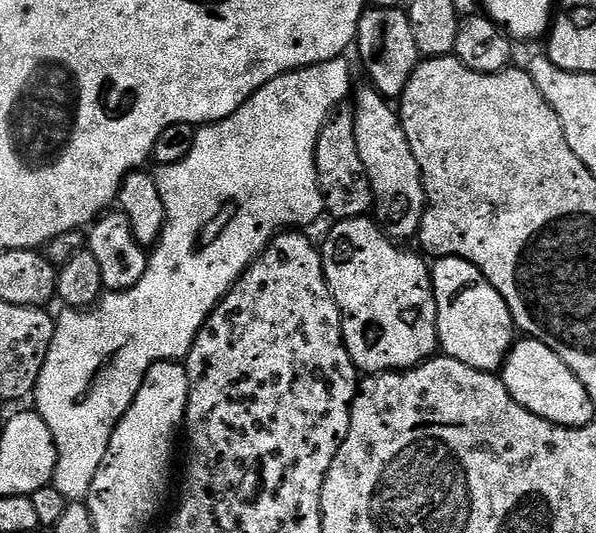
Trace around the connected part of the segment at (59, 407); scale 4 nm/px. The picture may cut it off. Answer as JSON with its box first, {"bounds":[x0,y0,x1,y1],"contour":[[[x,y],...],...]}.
{"bounds":[33,57,353,501],"contour":[[[340,57],[333,61],[318,63],[312,67],[303,67],[299,71],[290,71],[257,89],[237,113],[225,117],[216,123],[209,123],[200,126],[195,133],[193,149],[176,163],[165,163],[154,168],[155,184],[157,193],[161,193],[161,205],[165,205],[165,221],[167,222],[162,233],[159,235],[159,242],[154,246],[154,252],[163,253],[167,249],[167,267],[155,267],[148,265],[145,269],[145,277],[137,281],[128,291],[107,291],[99,296],[98,301],[86,309],[63,309],[60,315],[55,319],[55,332],[53,341],[47,350],[45,365],[39,374],[39,380],[35,382],[33,392],[34,410],[39,412],[44,419],[45,425],[49,427],[49,433],[52,434],[53,441],[56,443],[56,469],[53,485],[69,501],[83,501],[88,497],[91,486],[95,483],[95,478],[99,475],[99,470],[104,470],[105,460],[108,458],[111,449],[111,438],[113,429],[121,421],[121,417],[129,409],[133,397],[143,384],[145,373],[154,363],[160,363],[163,359],[174,359],[176,361],[186,360],[189,349],[201,329],[205,325],[207,318],[211,316],[211,310],[225,298],[229,289],[245,274],[248,267],[258,255],[271,243],[274,235],[278,235],[284,229],[307,229],[310,223],[315,223],[319,218],[324,218],[325,208],[323,206],[323,194],[319,188],[319,178],[317,177],[317,141],[321,129],[326,125],[327,120],[331,118],[333,112],[340,106],[343,98],[350,96],[353,91],[351,87],[351,67],[346,63],[346,58]]]}

